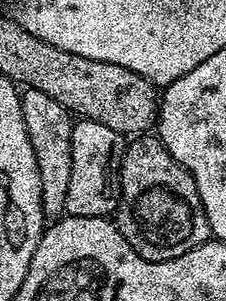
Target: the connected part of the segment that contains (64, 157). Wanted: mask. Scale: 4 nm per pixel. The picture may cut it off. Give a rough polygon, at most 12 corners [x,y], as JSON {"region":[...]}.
{"region":[[21,93],[46,214],[64,214],[75,124],[63,103]]}

